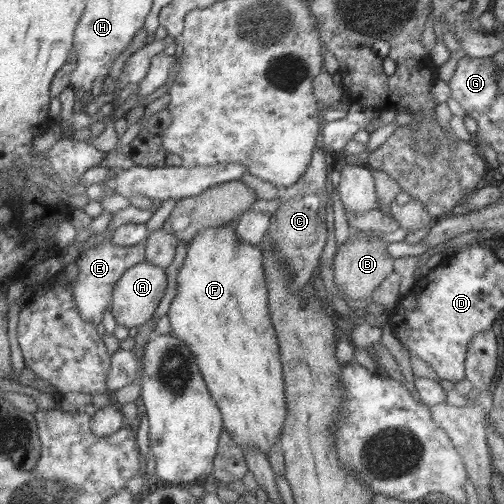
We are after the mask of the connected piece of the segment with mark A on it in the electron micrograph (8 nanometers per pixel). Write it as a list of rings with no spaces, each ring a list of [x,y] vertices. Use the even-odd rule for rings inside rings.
[[[144,260],[129,270],[124,271],[122,279],[115,285],[112,303],[112,314],[118,325],[126,328],[141,327],[153,318],[168,287],[166,271],[162,267]]]

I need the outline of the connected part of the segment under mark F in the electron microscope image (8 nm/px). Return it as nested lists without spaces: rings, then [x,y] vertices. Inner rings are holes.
[[[227,224],[196,233],[188,248],[184,264],[178,269],[176,295],[167,313],[171,333],[178,340],[184,340],[195,356],[209,393],[221,410],[223,428],[230,437],[242,450],[252,447],[270,458],[270,450],[279,444],[282,434],[287,400],[279,342],[270,318],[262,249],[238,240],[234,227]]]

